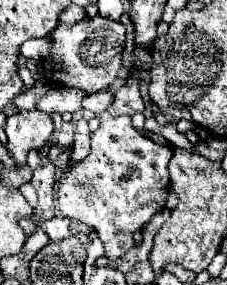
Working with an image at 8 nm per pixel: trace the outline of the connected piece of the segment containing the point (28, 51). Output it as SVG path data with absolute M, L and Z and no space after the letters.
M40 38L40 40L28 40L22 44L20 52L26 58L34 58L34 60L44 60L46 56L50 56L50 40L48 38Z

